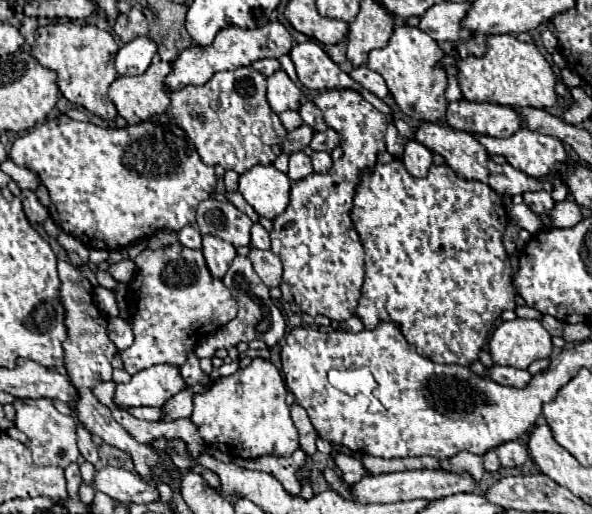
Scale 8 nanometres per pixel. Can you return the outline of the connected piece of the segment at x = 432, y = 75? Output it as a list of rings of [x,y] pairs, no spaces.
[[[395,22],[389,44],[385,48],[371,50],[367,66],[385,78],[387,88],[403,114],[419,118],[423,122],[441,122],[447,108],[447,100],[443,96],[447,88],[447,74],[443,72],[443,68],[439,68],[439,60],[443,60],[443,56],[445,52],[441,50],[441,46],[421,28]]]

